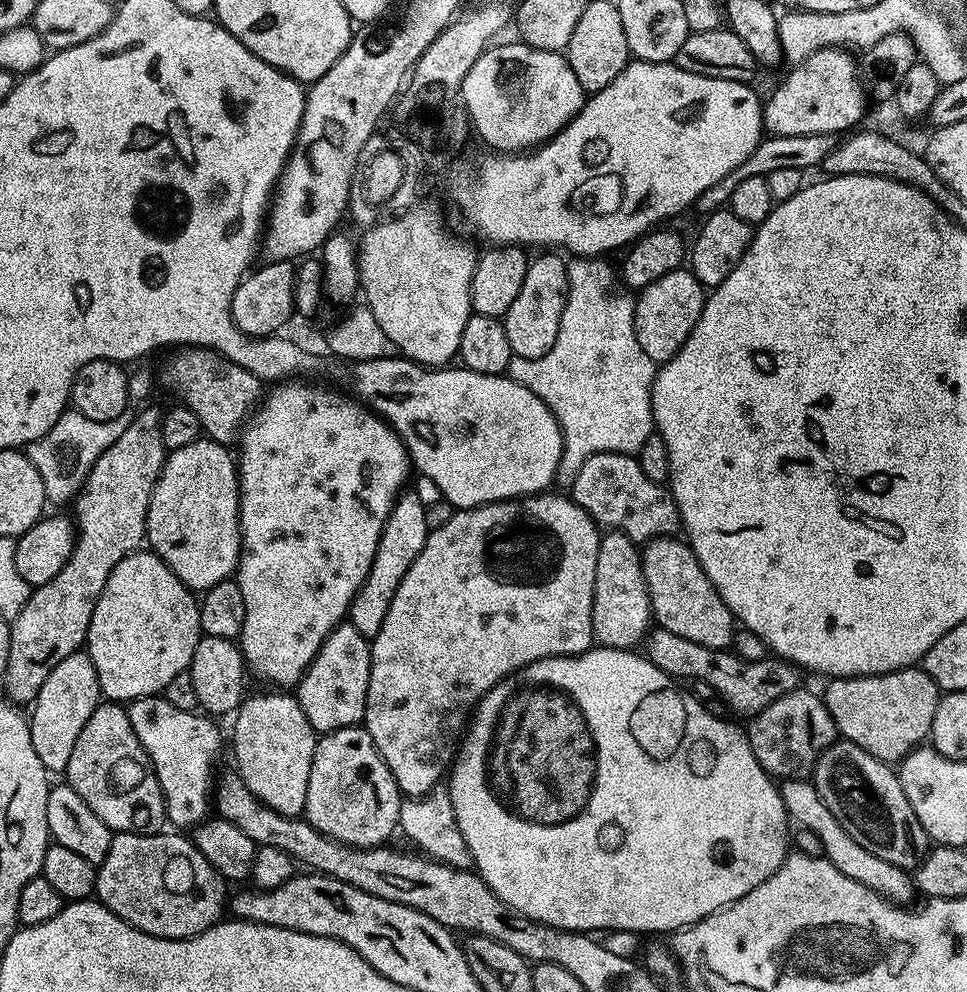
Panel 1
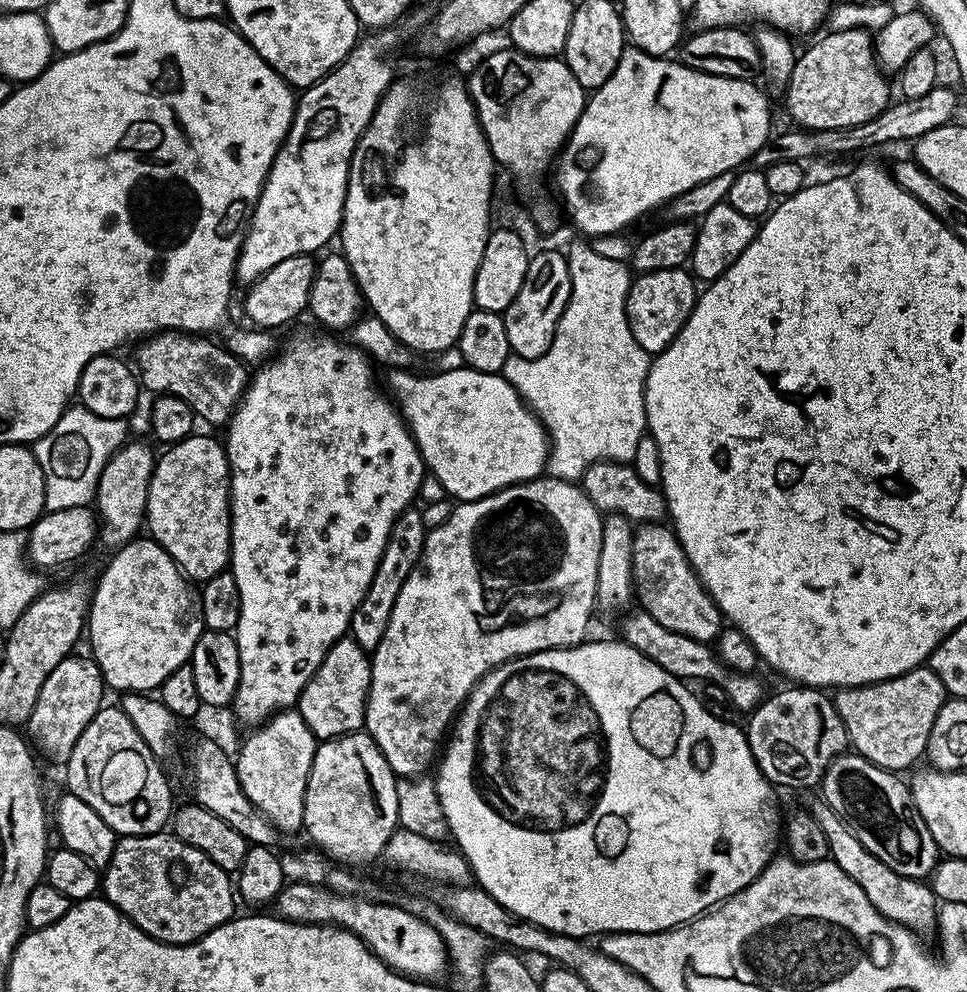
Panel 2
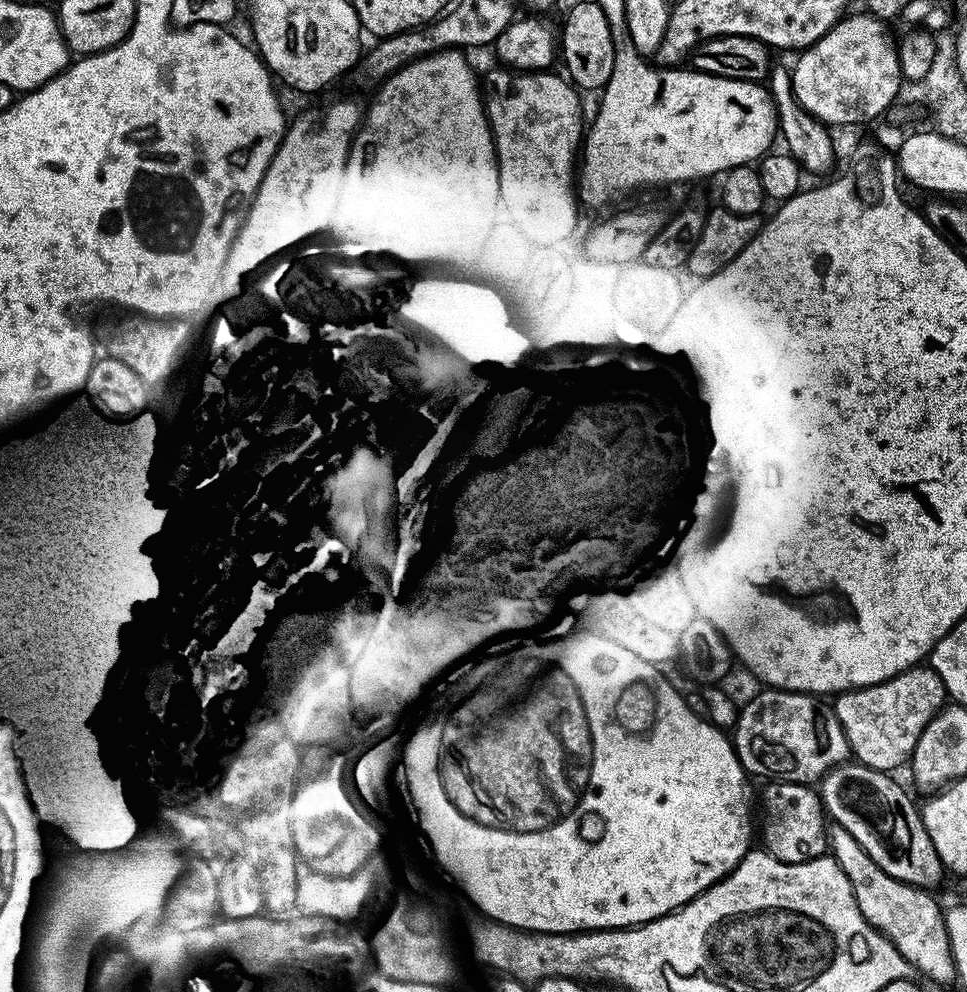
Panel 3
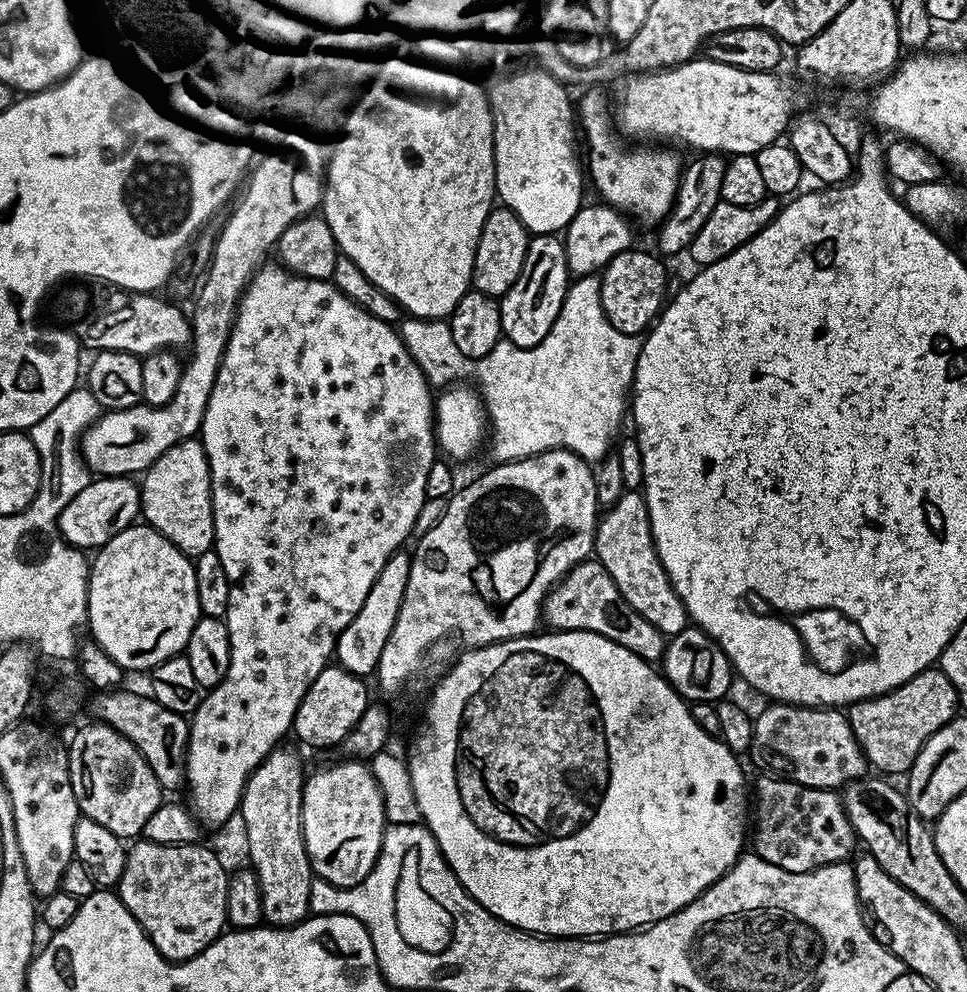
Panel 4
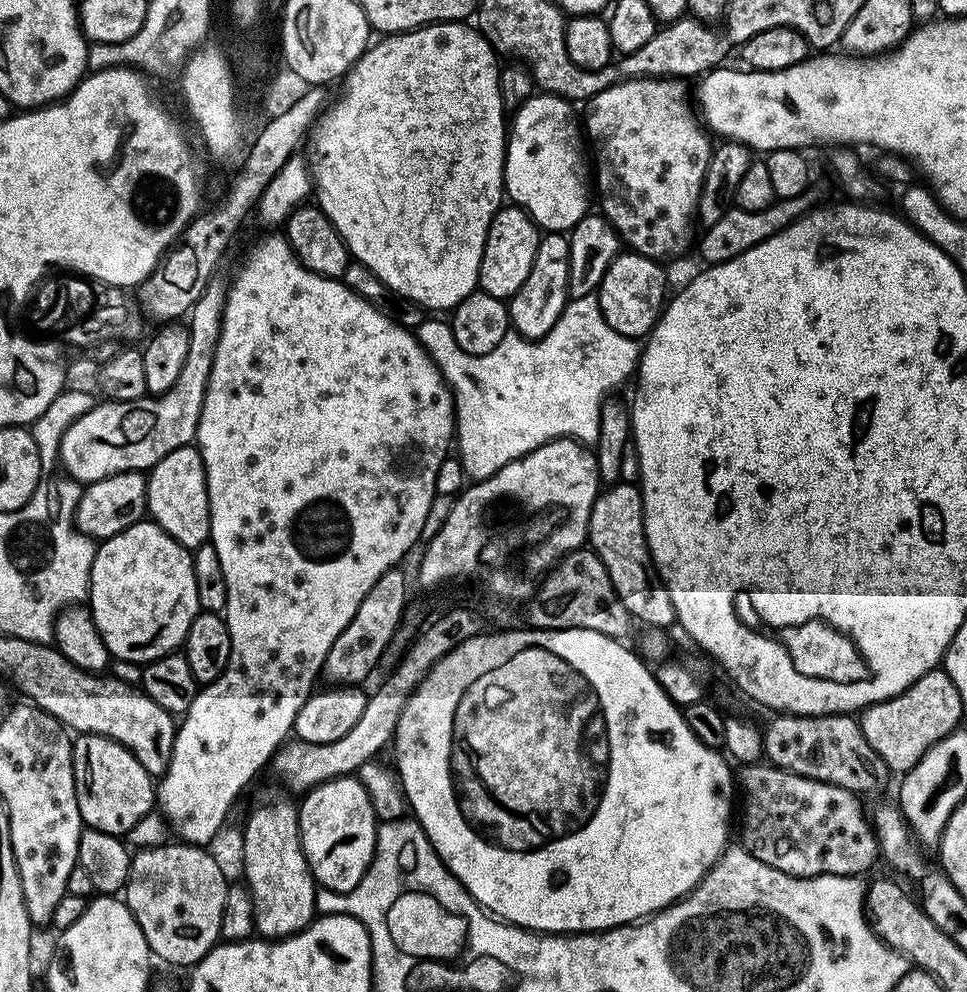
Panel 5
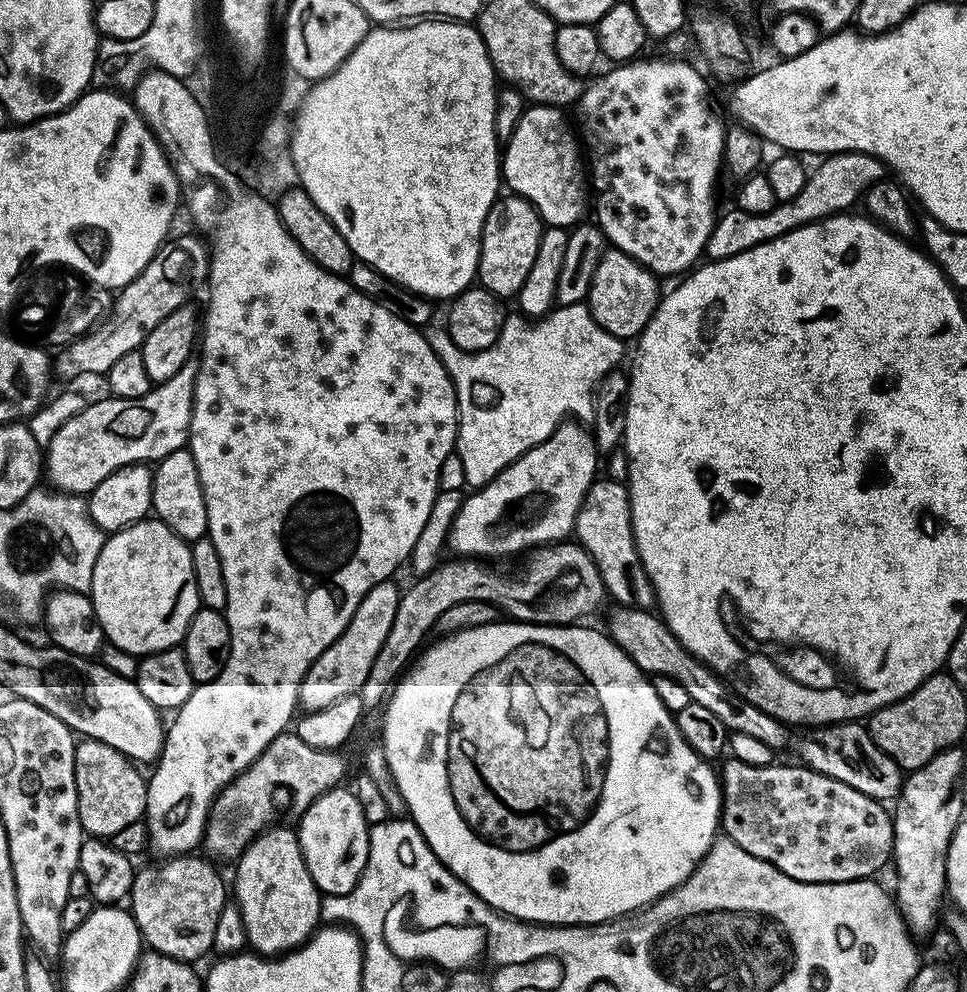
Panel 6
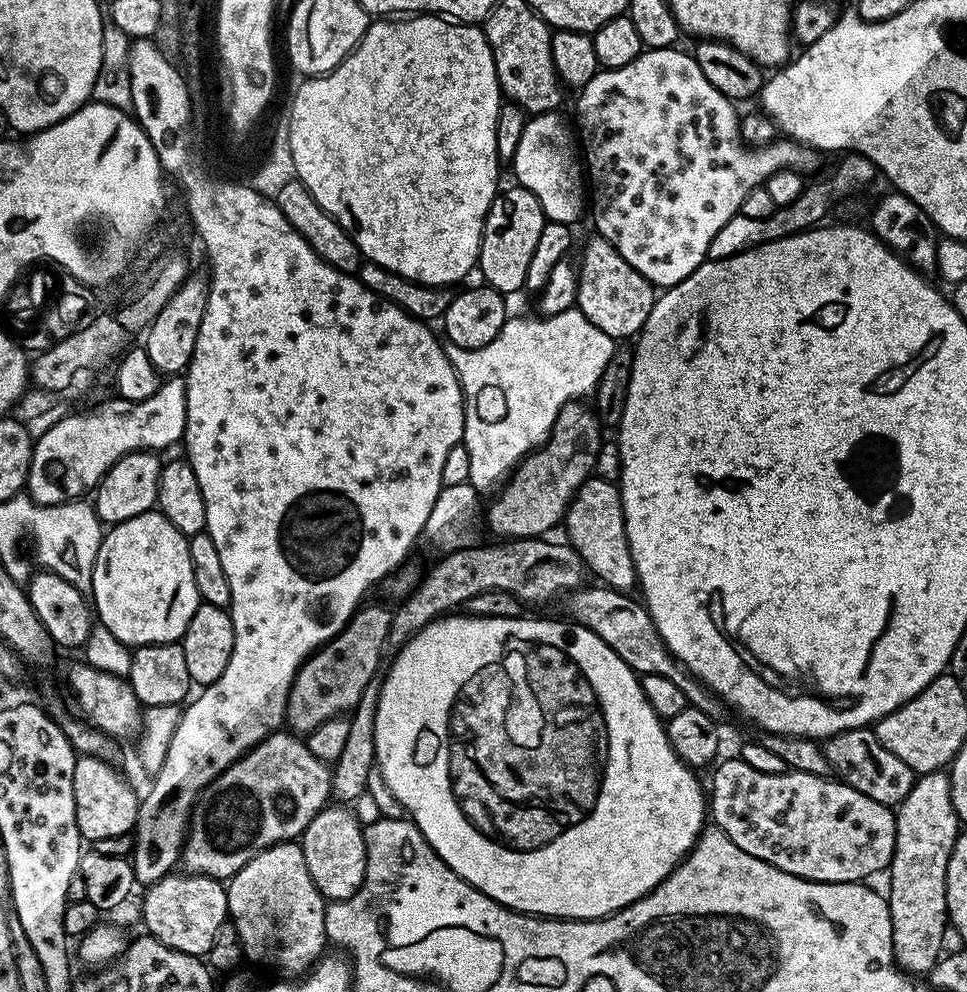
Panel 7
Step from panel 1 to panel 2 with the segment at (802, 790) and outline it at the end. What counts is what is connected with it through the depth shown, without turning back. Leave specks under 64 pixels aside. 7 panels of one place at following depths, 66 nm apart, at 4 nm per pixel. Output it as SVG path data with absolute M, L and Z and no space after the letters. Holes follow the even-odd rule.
M823 798L810 801L809 804L806 804L806 808L816 819L826 838L830 859L847 876L854 878L854 882L858 882L858 886L862 886L866 898L870 898L870 904L878 910L878 914L882 914L890 922L901 924L902 927L909 928L917 934L928 932L931 928L933 931L937 927L938 901L936 895L932 893L931 883L906 878L902 874L890 870L890 866L886 866L886 862L882 862L882 858L874 858L874 854L870 854L870 850L866 850L866 846L862 846L862 842L858 842L858 838L854 838L854 834L846 826L846 822L842 822L842 818L838 818L838 814L834 814L834 810Z

